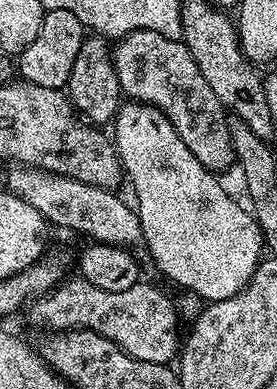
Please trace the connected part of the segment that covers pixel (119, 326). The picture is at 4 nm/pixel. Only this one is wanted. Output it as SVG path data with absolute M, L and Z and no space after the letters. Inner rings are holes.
M66 279L47 296L32 302L27 314L35 324L46 325L46 330L90 329L143 363L169 365L179 353L177 309L163 290L145 284L127 287L127 291L102 291L80 279Z

